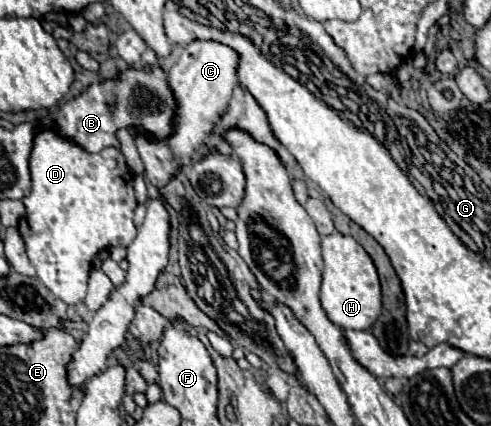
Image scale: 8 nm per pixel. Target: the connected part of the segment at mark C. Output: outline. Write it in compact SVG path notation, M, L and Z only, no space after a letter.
M194 40L182 50L180 60L170 68L168 86L174 94L176 110L172 118L174 130L166 142L172 154L182 164L190 164L204 148L206 140L214 134L220 116L224 114L232 98L232 90L238 84L236 66L238 66L238 54L230 46L210 40Z

